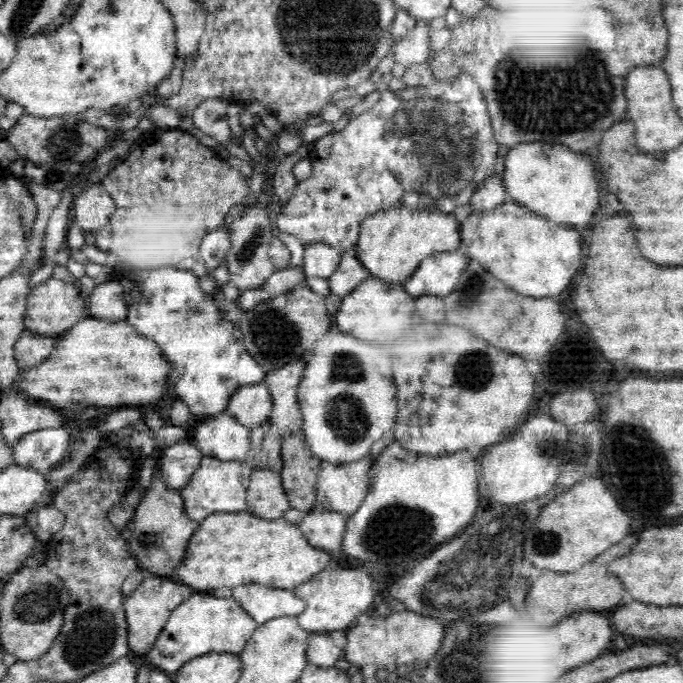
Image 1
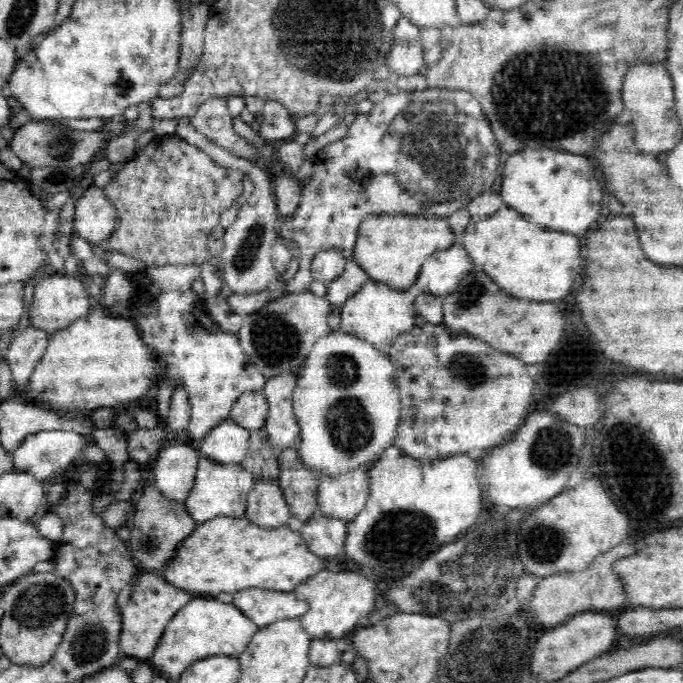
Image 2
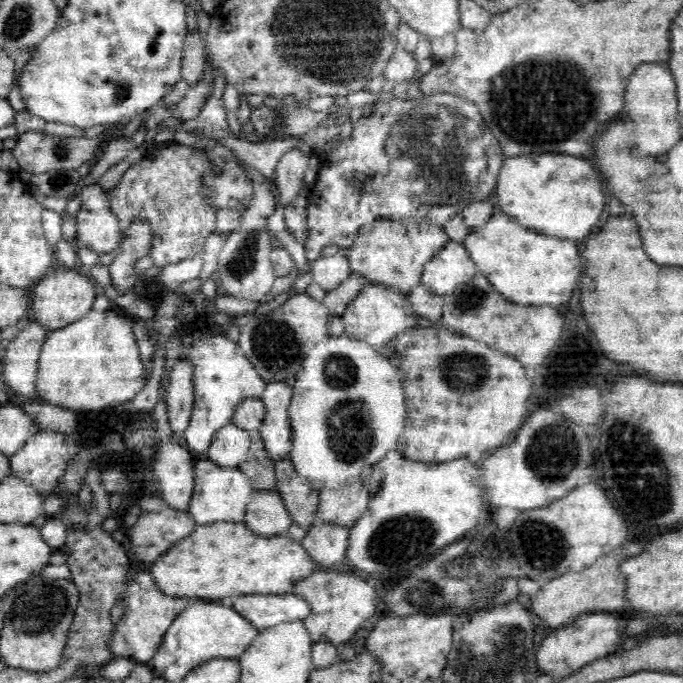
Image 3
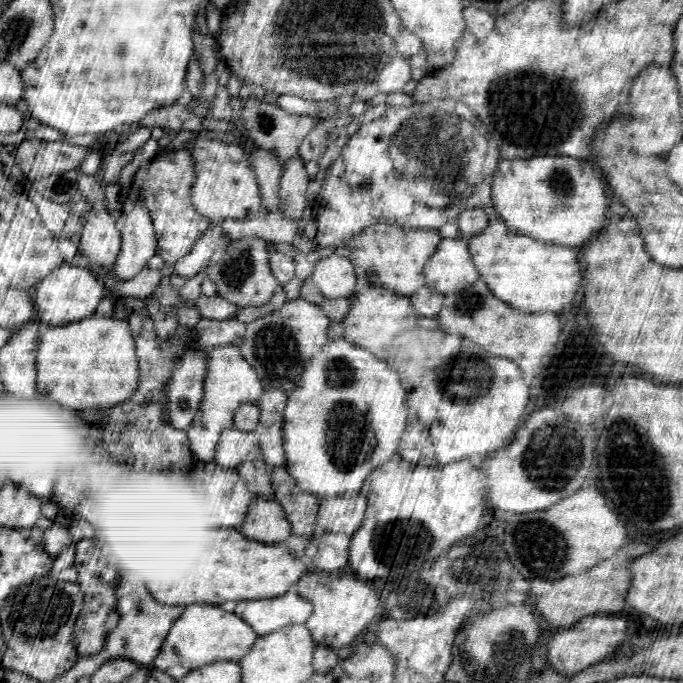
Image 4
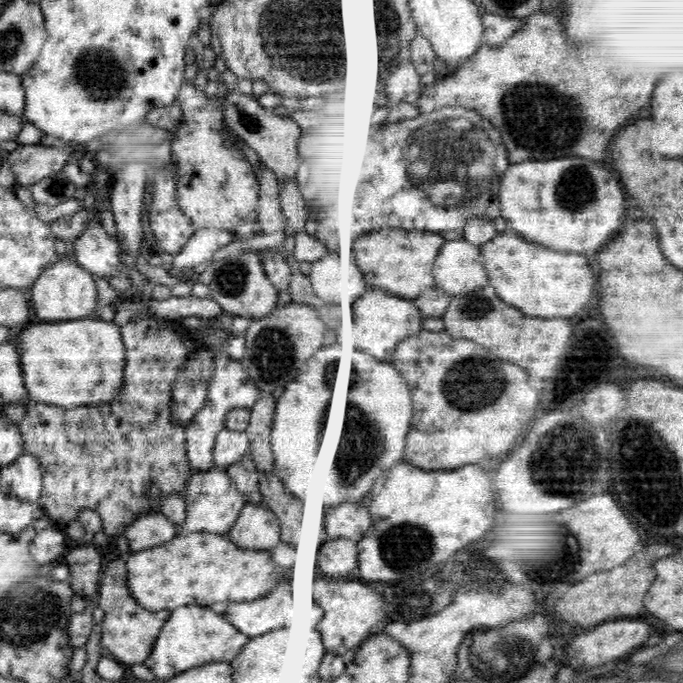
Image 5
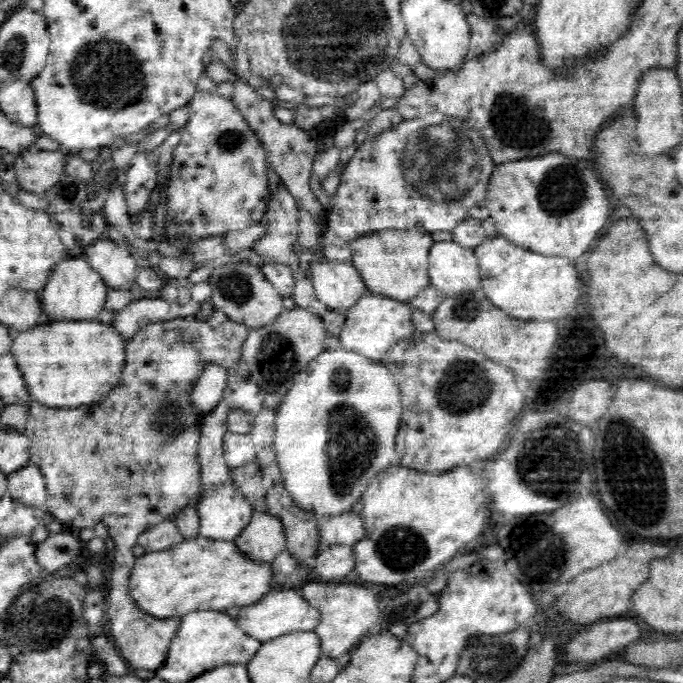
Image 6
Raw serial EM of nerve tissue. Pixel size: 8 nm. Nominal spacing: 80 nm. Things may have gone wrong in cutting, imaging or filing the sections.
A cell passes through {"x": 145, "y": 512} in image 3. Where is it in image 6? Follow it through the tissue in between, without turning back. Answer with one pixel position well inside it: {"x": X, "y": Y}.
{"x": 163, "y": 536}

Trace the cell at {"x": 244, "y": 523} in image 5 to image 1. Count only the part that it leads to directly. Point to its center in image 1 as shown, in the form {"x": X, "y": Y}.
{"x": 266, "y": 497}

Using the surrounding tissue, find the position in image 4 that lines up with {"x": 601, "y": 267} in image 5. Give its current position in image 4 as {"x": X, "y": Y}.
{"x": 587, "y": 265}

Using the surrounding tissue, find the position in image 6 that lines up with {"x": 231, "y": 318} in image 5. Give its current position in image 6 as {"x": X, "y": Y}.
{"x": 233, "y": 318}

